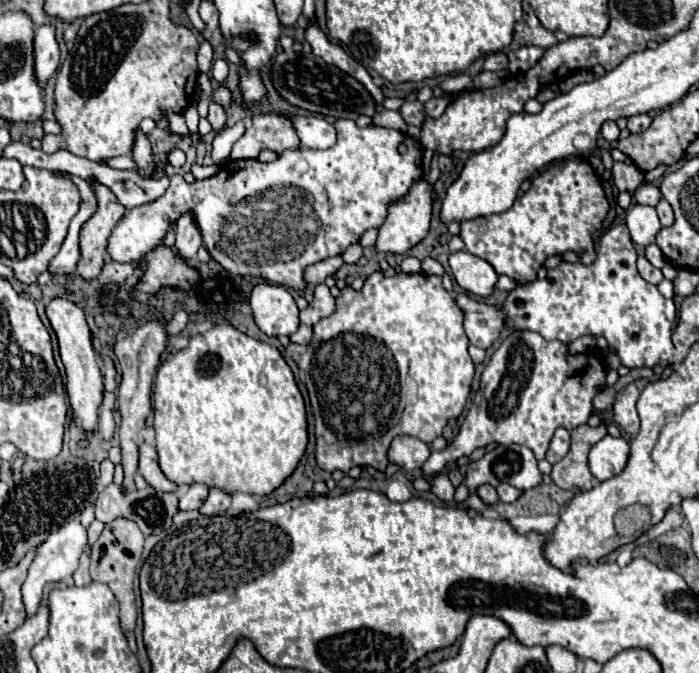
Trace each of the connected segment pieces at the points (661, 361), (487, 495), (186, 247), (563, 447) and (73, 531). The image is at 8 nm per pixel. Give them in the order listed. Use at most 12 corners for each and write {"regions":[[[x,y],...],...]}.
{"regions":[[[628,227],[500,307],[464,293],[469,343],[506,319],[564,345],[604,337],[628,369],[672,365],[676,306]],[[482,485],[478,495],[486,505],[498,503],[498,493],[492,485]],[[190,213],[176,225],[176,249],[192,259],[202,245],[200,231]],[[556,429],[546,461],[558,463],[570,449],[570,433]],[[70,521],[38,549],[22,585],[26,617],[48,583],[78,569],[86,527]]]}

